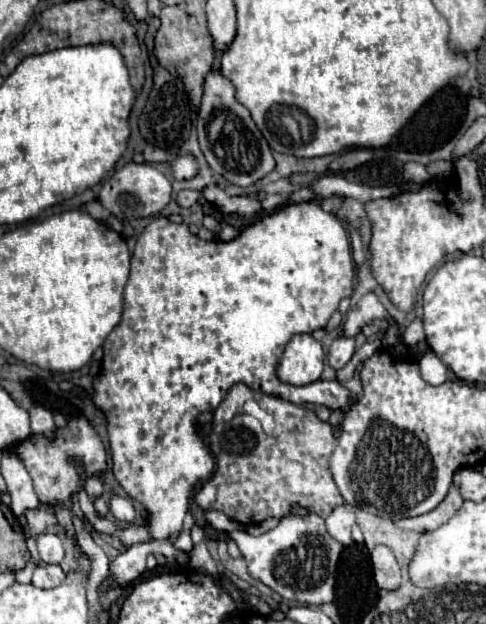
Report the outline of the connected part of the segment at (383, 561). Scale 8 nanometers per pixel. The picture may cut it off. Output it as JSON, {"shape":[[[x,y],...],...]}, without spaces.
{"shape":[[[377,546],[371,552],[371,562],[377,586],[381,590],[397,590],[397,586],[401,584],[401,572],[393,552],[387,546]]]}

